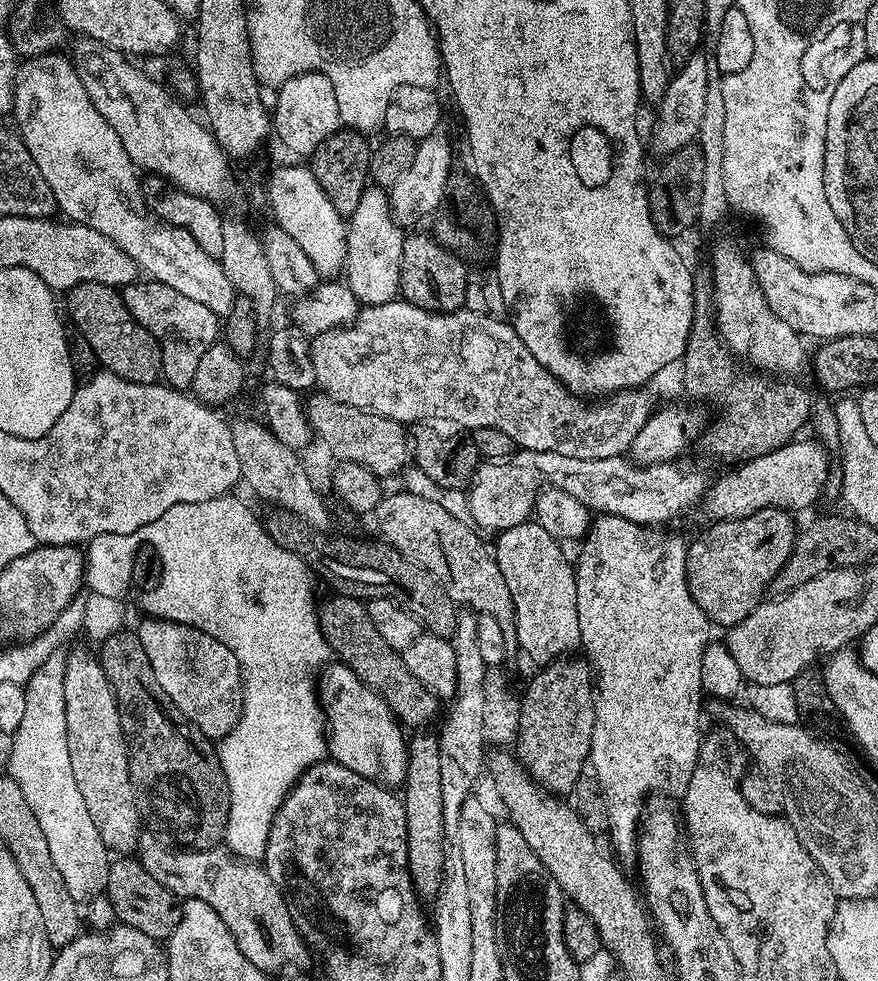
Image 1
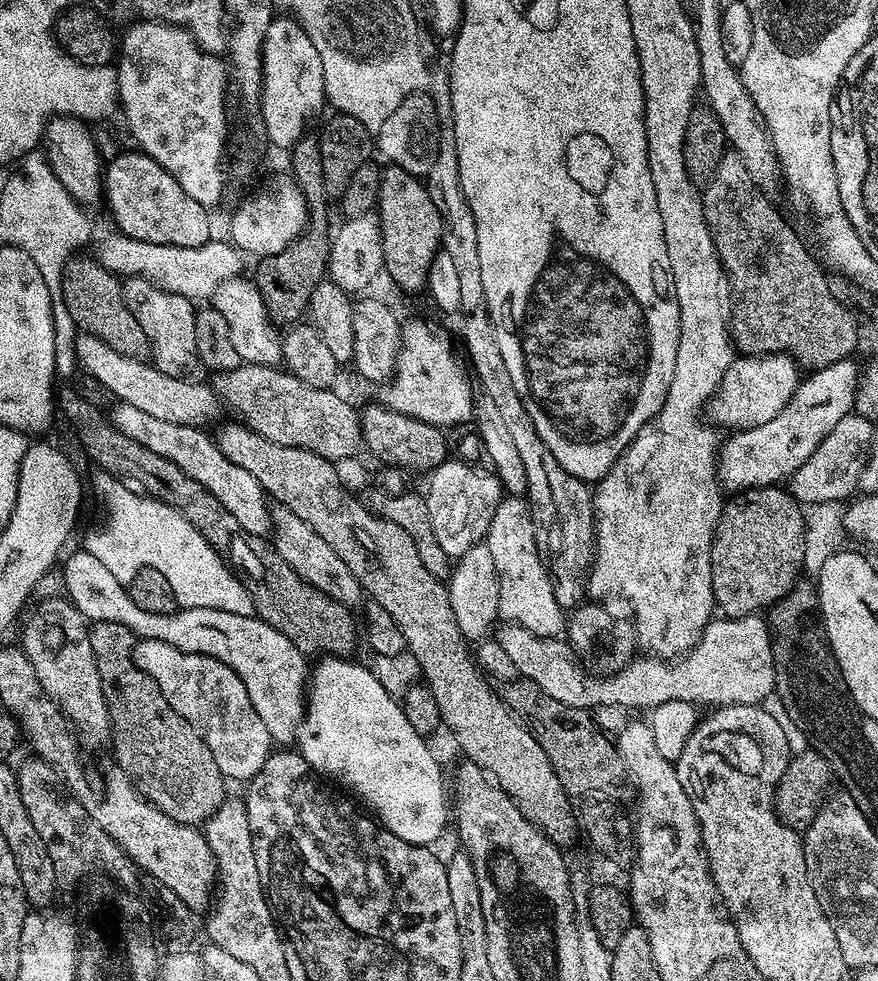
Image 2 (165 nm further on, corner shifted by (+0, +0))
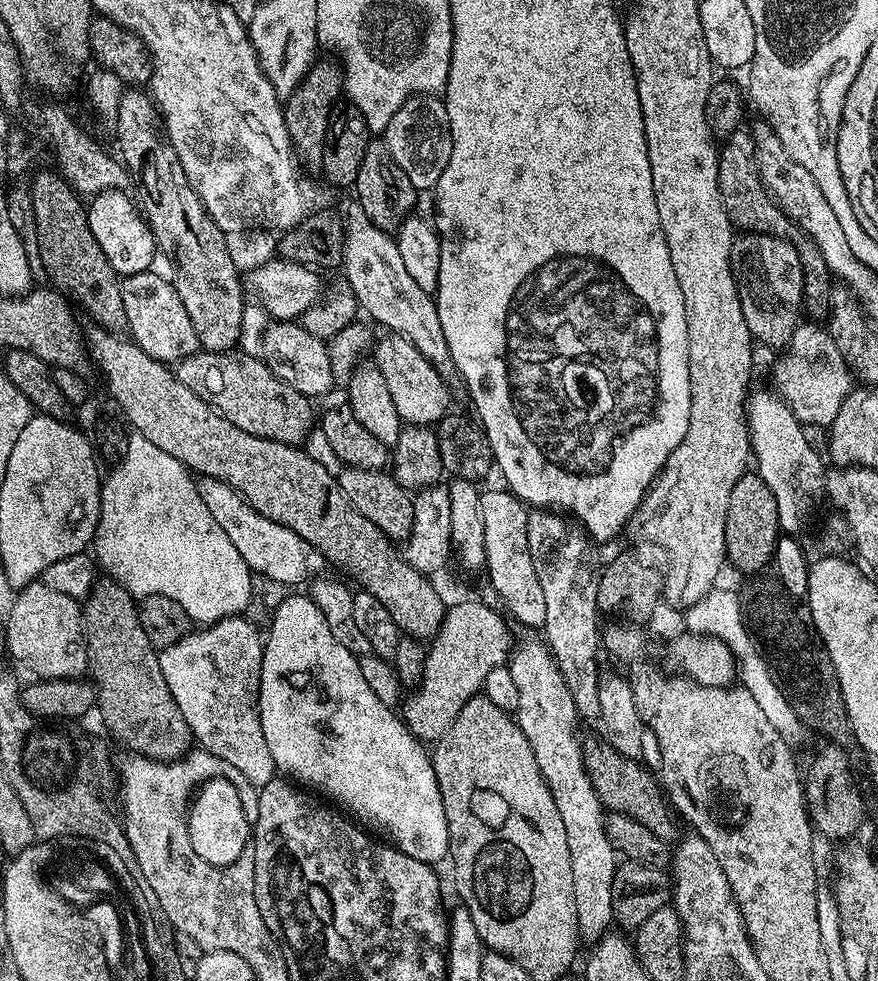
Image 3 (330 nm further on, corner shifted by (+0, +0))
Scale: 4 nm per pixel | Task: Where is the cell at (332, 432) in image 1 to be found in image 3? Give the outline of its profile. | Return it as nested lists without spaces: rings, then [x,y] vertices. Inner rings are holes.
[[[201,350],[179,361],[174,371],[178,382],[190,386],[190,390],[194,390],[198,398],[202,398],[211,408],[234,422],[238,430],[246,430],[246,434],[296,446],[306,441],[314,428],[313,401],[294,390],[294,386],[290,386],[285,380],[279,380],[259,355],[245,355],[240,350]]]

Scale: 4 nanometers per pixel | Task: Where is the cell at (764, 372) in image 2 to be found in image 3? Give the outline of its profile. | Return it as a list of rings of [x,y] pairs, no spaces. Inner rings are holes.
[[[802,322],[794,330],[785,355],[772,368],[775,391],[790,406],[792,413],[805,426],[827,429],[838,418],[838,410],[852,393],[854,377],[852,369],[842,358],[834,338],[823,327]]]

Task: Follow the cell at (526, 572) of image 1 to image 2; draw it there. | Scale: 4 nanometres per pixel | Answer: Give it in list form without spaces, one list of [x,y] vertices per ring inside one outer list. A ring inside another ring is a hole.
[[[505,495],[501,499],[498,510],[494,510],[486,543],[498,576],[499,615],[505,621],[522,625],[530,634],[559,637],[566,628],[566,612],[554,598],[552,579],[538,554],[532,512],[524,496]]]

